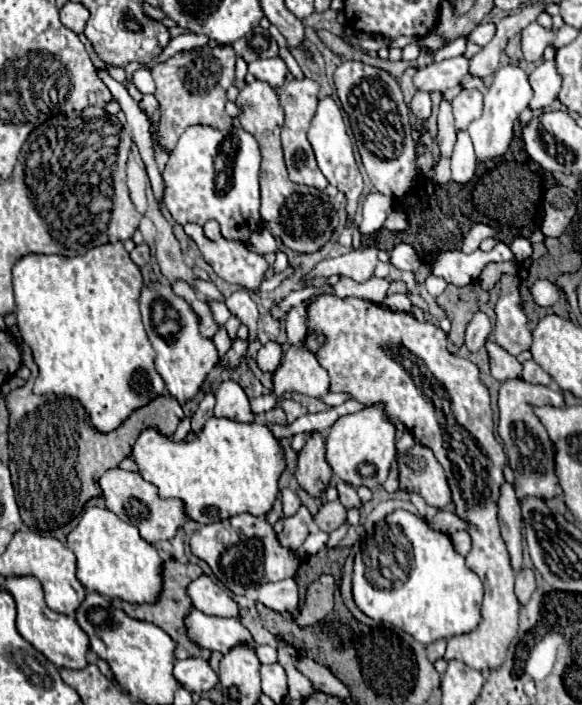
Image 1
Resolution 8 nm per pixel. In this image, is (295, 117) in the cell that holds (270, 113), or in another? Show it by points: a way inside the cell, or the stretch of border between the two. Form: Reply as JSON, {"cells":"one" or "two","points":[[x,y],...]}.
{"cells":"two","points":[[279,91],[280,105],[284,108],[285,113],[285,121],[281,130],[281,142],[289,178],[294,183],[315,187],[324,192]]}

